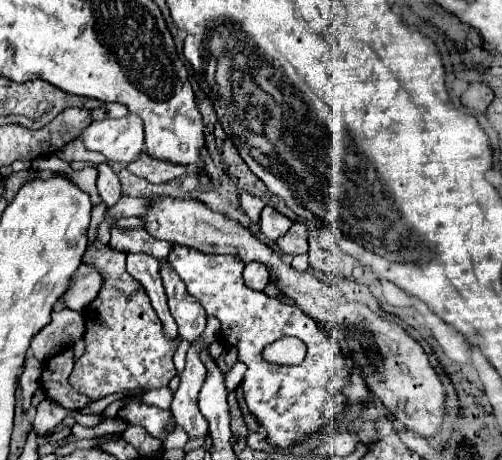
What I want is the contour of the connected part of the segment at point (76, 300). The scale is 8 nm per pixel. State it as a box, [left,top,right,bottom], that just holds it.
[63,264,103,310]

